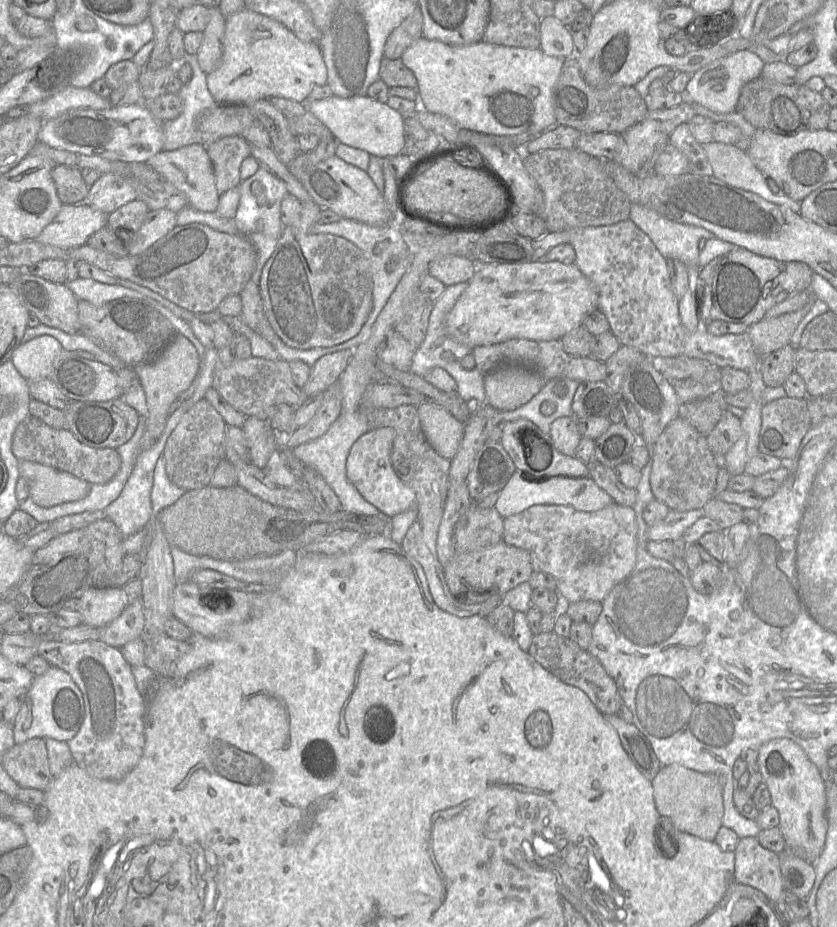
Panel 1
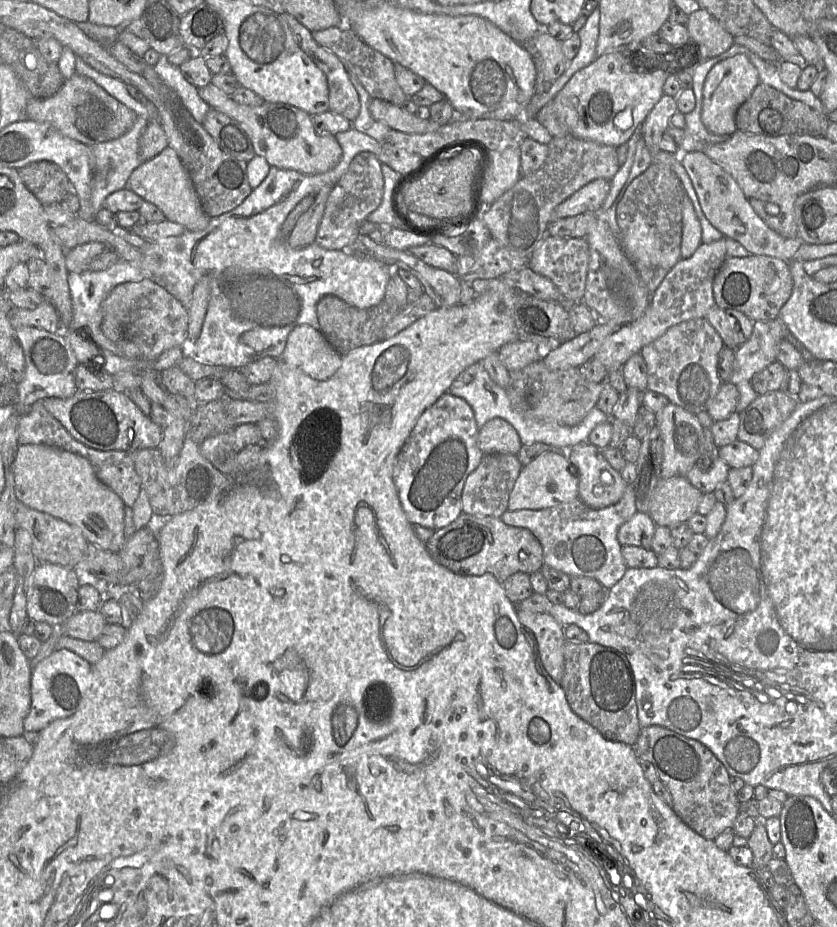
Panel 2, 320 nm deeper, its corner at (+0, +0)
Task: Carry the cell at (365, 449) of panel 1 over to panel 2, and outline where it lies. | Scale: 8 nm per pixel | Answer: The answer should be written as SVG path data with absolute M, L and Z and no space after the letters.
M448 392L421 414L393 468L399 499L411 524L438 530L462 513L465 481L484 457L477 446L478 430L470 405Z

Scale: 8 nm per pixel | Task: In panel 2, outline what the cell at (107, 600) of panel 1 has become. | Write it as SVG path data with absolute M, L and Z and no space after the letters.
M61 649L55 650L32 669L31 706L24 719L24 731L40 732L51 722L73 715L89 685L91 664L76 653Z

